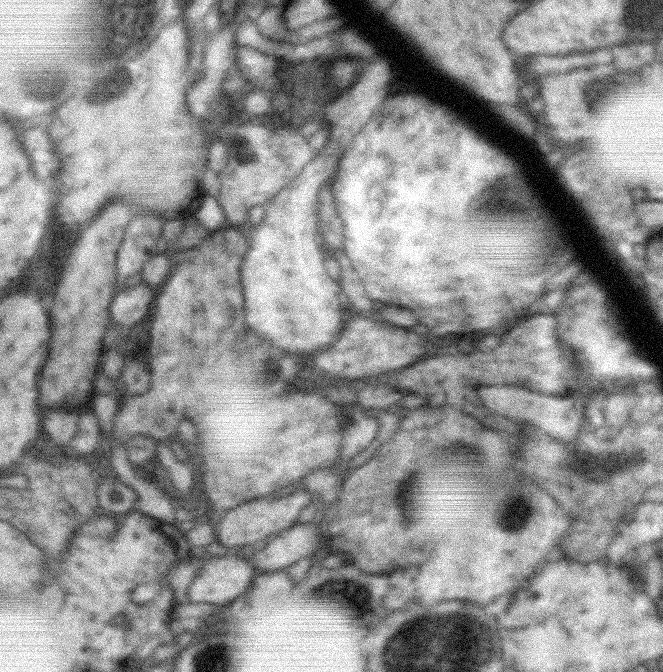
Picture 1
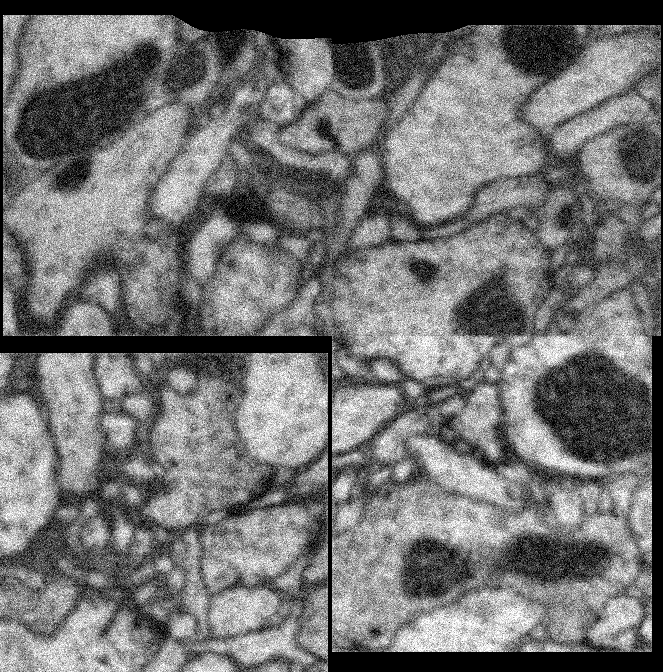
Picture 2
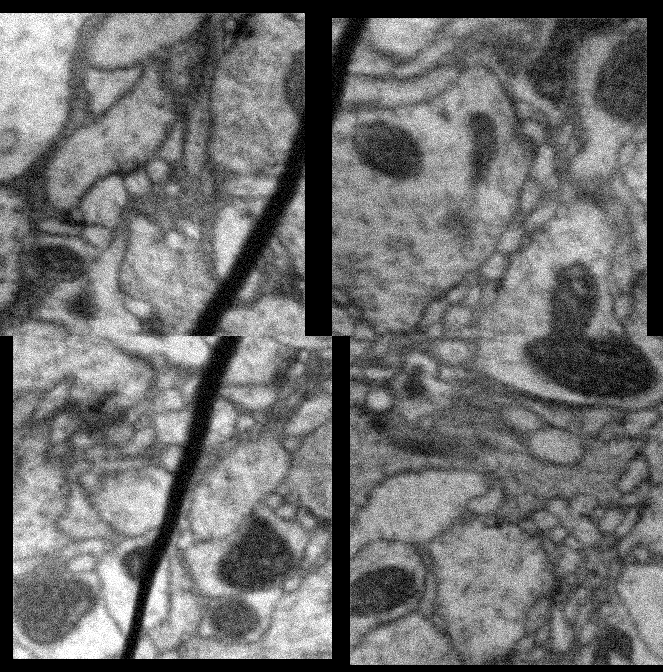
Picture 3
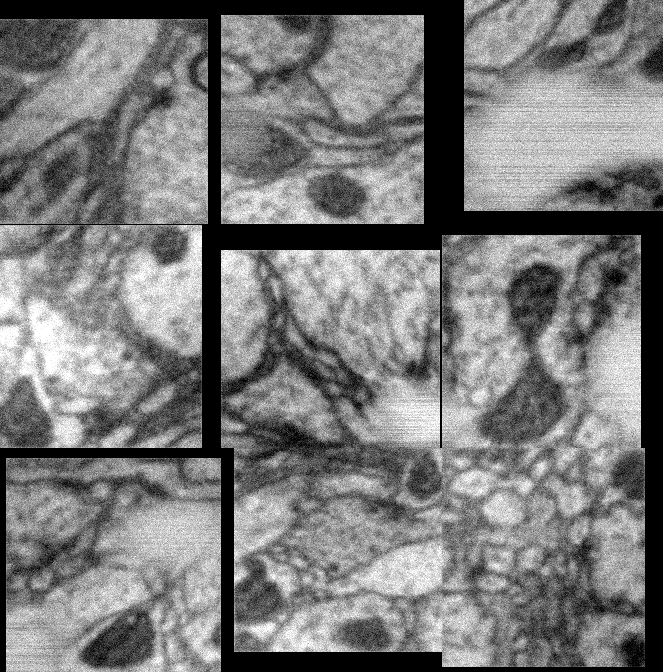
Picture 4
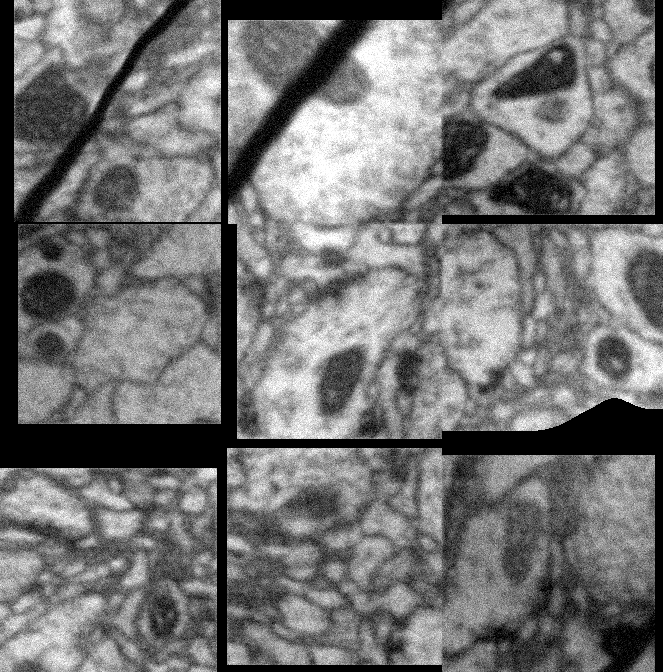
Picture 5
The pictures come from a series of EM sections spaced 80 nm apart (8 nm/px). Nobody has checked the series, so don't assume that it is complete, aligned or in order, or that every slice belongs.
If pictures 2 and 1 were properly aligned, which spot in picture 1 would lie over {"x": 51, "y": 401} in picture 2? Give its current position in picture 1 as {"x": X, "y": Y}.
{"x": 59, "y": 290}

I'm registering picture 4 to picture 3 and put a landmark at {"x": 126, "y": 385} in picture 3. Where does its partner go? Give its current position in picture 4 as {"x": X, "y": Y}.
{"x": 66, "y": 513}

